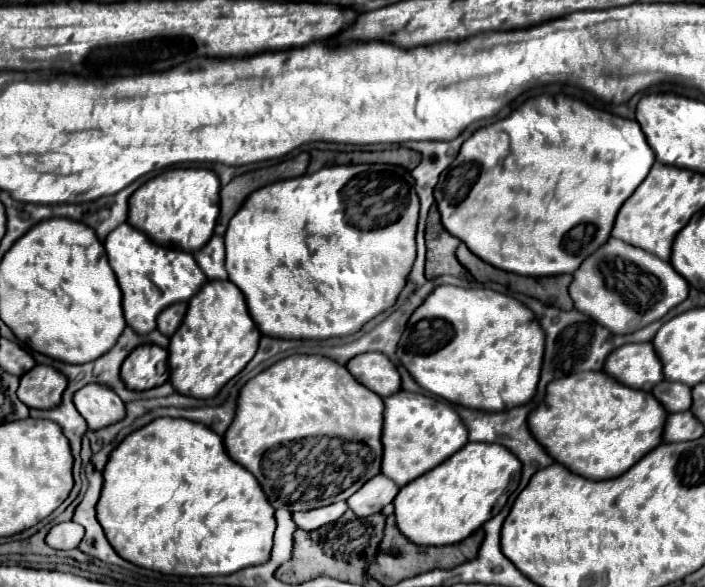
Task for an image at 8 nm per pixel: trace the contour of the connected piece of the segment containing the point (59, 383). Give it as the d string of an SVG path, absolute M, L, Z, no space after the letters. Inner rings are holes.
M35 366L25 376L21 376L17 396L29 408L49 410L61 404L65 388L65 376L57 372L53 366Z

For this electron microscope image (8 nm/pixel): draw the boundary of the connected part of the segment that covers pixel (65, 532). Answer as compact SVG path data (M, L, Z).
M63 522L49 530L47 544L55 550L73 550L83 540L83 534L85 530L77 522Z

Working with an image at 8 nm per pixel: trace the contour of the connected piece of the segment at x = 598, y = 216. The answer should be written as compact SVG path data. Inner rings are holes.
M542 94L539 97L530 97L527 102L517 107L511 116L507 116L495 124L479 128L477 132L471 134L471 138L465 140L457 160L441 174L441 180L435 188L435 202L439 206L441 220L443 220L443 226L447 228L447 232L457 236L461 242L467 244L467 248L475 256L481 256L481 260L493 264L495 268L515 272L521 276L571 274L579 268L579 264L581 264L581 260L585 260L585 256L591 256L611 236L611 228L613 228L613 222L615 222L615 216L617 216L621 204L645 180L653 162L655 162L653 150L649 148L645 134L641 132L641 128L635 120L627 120L627 118L609 114L605 110L597 110L597 108L593 108L581 100L569 98L569 96L556 95L550 98L548 94Z

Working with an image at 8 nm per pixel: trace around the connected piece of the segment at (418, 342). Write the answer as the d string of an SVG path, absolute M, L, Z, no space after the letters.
M443 284L409 316L399 340L397 358L423 390L465 408L501 412L501 408L515 408L533 398L541 372L543 344L545 334L537 324L537 316L519 300L484 286L459 288Z

